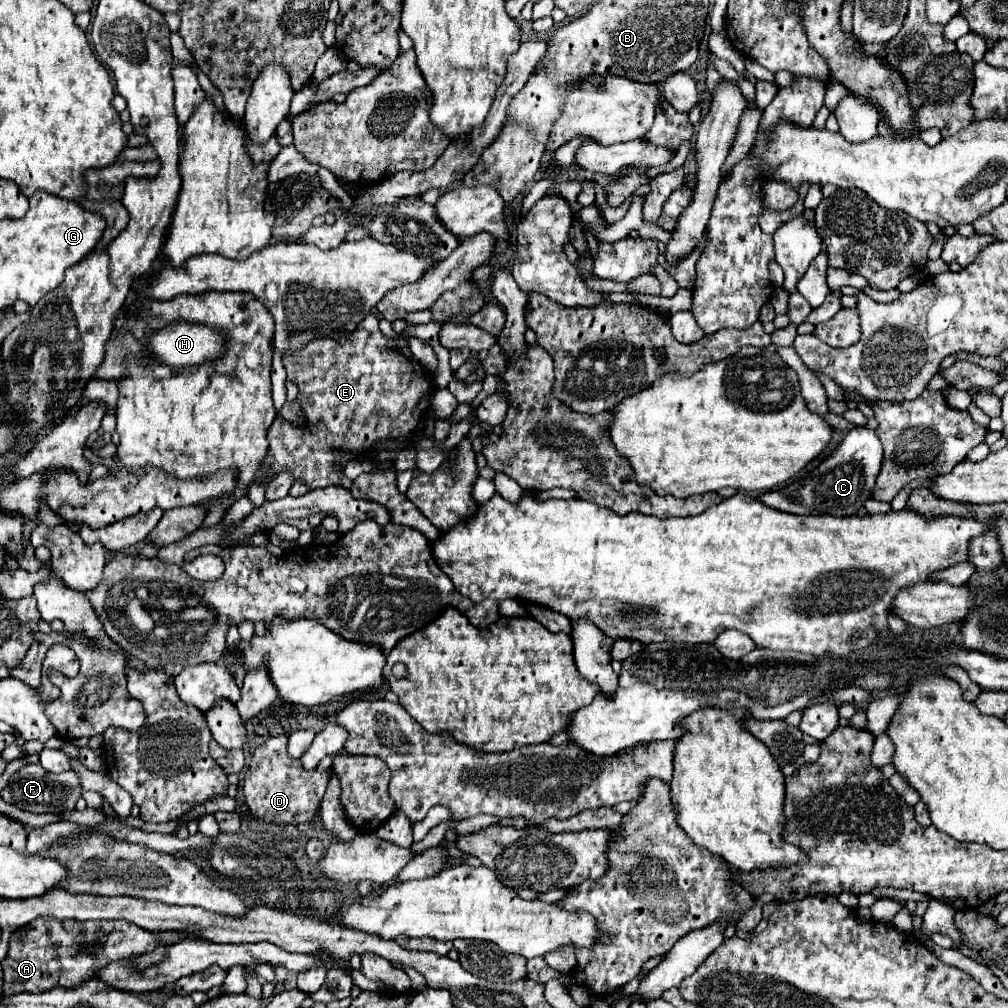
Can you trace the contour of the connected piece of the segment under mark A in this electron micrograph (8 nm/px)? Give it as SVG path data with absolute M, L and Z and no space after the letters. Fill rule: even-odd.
M36 918L34 922L18 928L10 936L10 948L2 960L4 968L4 996L32 992L40 994L54 986L76 988L82 982L96 978L96 974L110 962L132 958L134 954L152 950L158 940L178 942L186 936L178 932L146 932L132 922L70 922L60 918Z

